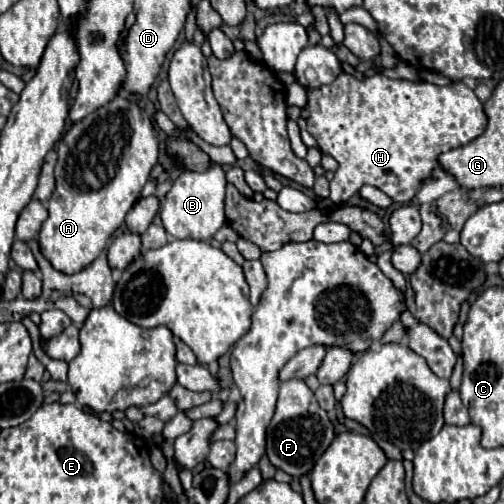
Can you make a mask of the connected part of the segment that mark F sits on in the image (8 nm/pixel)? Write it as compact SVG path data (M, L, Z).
M288 379L280 387L274 417L266 429L266 455L276 469L290 473L292 477L308 475L320 455L334 439L334 425L326 411L320 409L314 393L302 379Z

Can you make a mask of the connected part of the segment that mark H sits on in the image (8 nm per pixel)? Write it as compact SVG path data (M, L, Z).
M340 73L334 83L318 89L306 89L310 111L308 133L318 141L322 153L332 155L340 167L330 181L330 201L334 205L346 203L360 191L362 185L374 185L384 191L396 203L408 203L418 191L420 183L430 177L438 165L438 155L454 147L462 147L480 137L486 129L486 113L482 101L464 81L454 81L446 87L430 85L424 81L390 79L386 75L372 75L356 79L348 73Z

